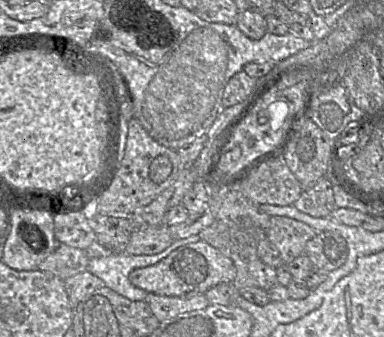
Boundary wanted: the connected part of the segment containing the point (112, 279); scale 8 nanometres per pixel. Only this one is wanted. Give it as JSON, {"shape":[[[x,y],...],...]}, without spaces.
{"shape":[[[191,235],[186,238],[174,240],[165,250],[158,254],[154,255],[129,255],[126,253],[101,253],[100,255],[95,255],[89,259],[89,263],[87,265],[87,271],[92,273],[93,275],[100,278],[104,285],[118,294],[126,297],[132,301],[144,301],[148,292],[145,290],[134,286],[129,280],[129,273],[136,269],[147,267],[150,265],[154,265],[160,260],[167,257],[172,251],[175,249],[190,244],[194,242],[200,241],[199,235]]]}

